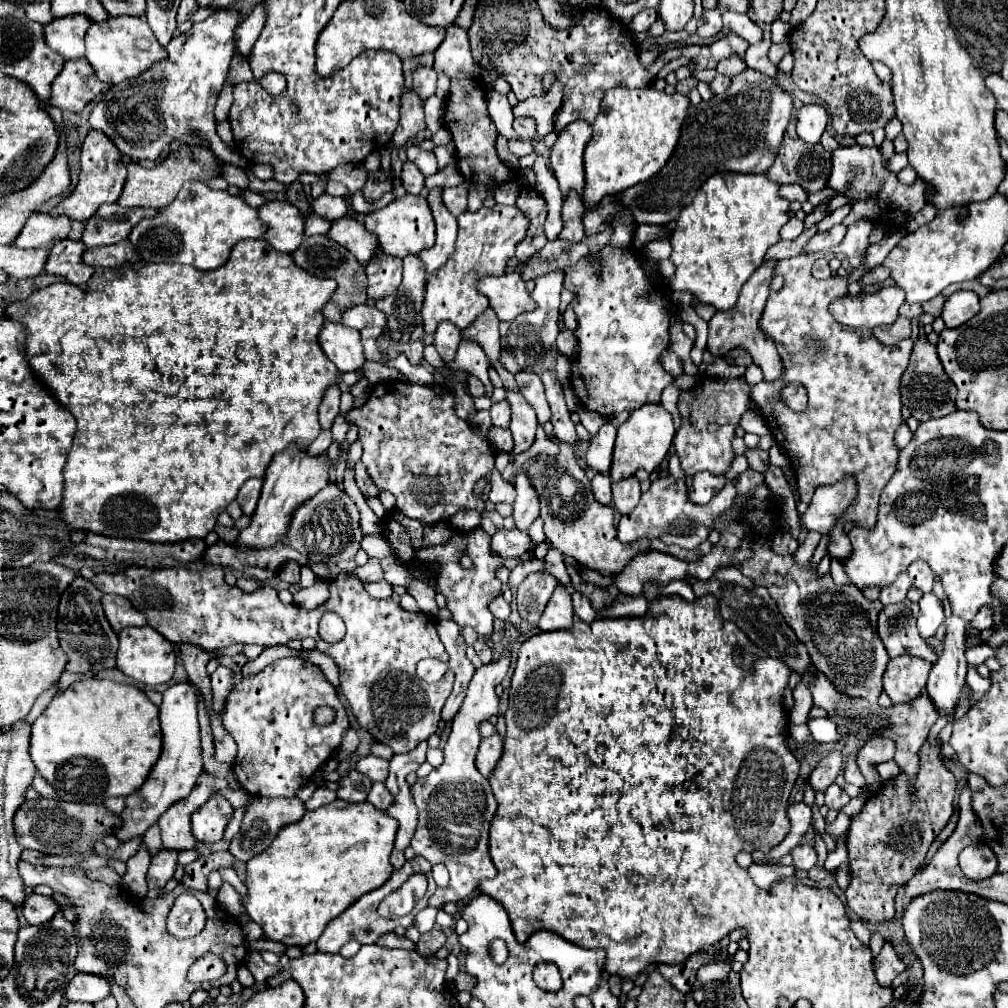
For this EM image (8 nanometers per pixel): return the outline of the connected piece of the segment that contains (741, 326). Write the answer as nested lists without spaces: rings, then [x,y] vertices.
[[[776,260],[764,262],[750,276],[750,280],[744,284],[744,288],[740,292],[740,298],[738,298],[738,304],[728,312],[716,312],[712,316],[712,320],[710,320],[710,324],[708,324],[708,348],[710,348],[712,354],[722,356],[722,354],[730,352],[734,346],[742,346],[742,348],[746,348],[750,352],[754,364],[762,368],[764,380],[770,380],[770,382],[778,380],[784,374],[784,364],[780,360],[780,354],[776,352],[774,342],[760,332],[758,322],[760,322],[760,316],[762,316],[764,304],[766,304],[766,300],[770,296],[770,280],[774,276],[774,268],[776,268]]]

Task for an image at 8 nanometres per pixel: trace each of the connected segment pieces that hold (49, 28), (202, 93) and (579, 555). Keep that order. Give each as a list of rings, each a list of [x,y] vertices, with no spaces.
[[[64,16],[54,18],[44,26],[44,38],[50,48],[56,48],[60,56],[66,60],[84,56],[84,34],[90,28],[90,20],[86,16]]]
[[[224,8],[224,10],[218,10],[212,16],[208,16],[204,22],[194,24],[188,32],[172,38],[166,46],[166,52],[168,52],[166,60],[160,60],[160,64],[154,64],[148,72],[136,76],[136,80],[126,80],[126,82],[120,82],[120,84],[114,84],[108,88],[104,98],[94,106],[94,110],[90,114],[90,126],[94,130],[102,130],[120,148],[122,154],[136,158],[136,160],[156,160],[168,142],[188,140],[188,136],[192,132],[200,132],[200,136],[210,142],[210,148],[212,148],[212,152],[216,152],[216,156],[220,156],[222,160],[232,162],[236,166],[242,166],[242,168],[248,166],[248,160],[240,154],[238,148],[226,146],[218,138],[216,118],[214,118],[214,106],[216,106],[220,90],[228,78],[228,68],[230,68],[230,62],[232,62],[232,56],[236,50],[234,34],[242,20],[244,20],[244,16],[240,12]]]
[[[562,442],[558,444],[558,456],[538,454],[536,460],[526,468],[528,480],[532,482],[540,498],[540,518],[544,522],[544,534],[554,548],[558,548],[566,556],[576,558],[586,568],[600,574],[616,574],[636,554],[650,550],[648,540],[636,540],[636,544],[620,544],[614,524],[614,508],[594,500],[590,490],[590,478],[580,468],[572,448]]]

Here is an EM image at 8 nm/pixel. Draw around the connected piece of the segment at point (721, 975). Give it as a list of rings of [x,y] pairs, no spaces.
[[[727,963],[706,964],[698,970],[698,980],[702,983],[720,982],[722,984],[728,980],[731,970],[731,964]]]

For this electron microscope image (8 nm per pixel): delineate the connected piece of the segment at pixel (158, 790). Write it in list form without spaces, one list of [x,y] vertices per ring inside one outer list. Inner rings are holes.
[[[188,682],[174,684],[172,688],[164,690],[162,704],[160,704],[160,724],[164,734],[162,754],[154,764],[148,780],[126,798],[126,808],[120,814],[120,828],[112,832],[120,842],[128,842],[132,838],[144,836],[144,832],[158,822],[158,818],[178,800],[188,796],[200,776],[202,768],[202,748],[200,748],[200,726],[196,714],[196,688]]]

